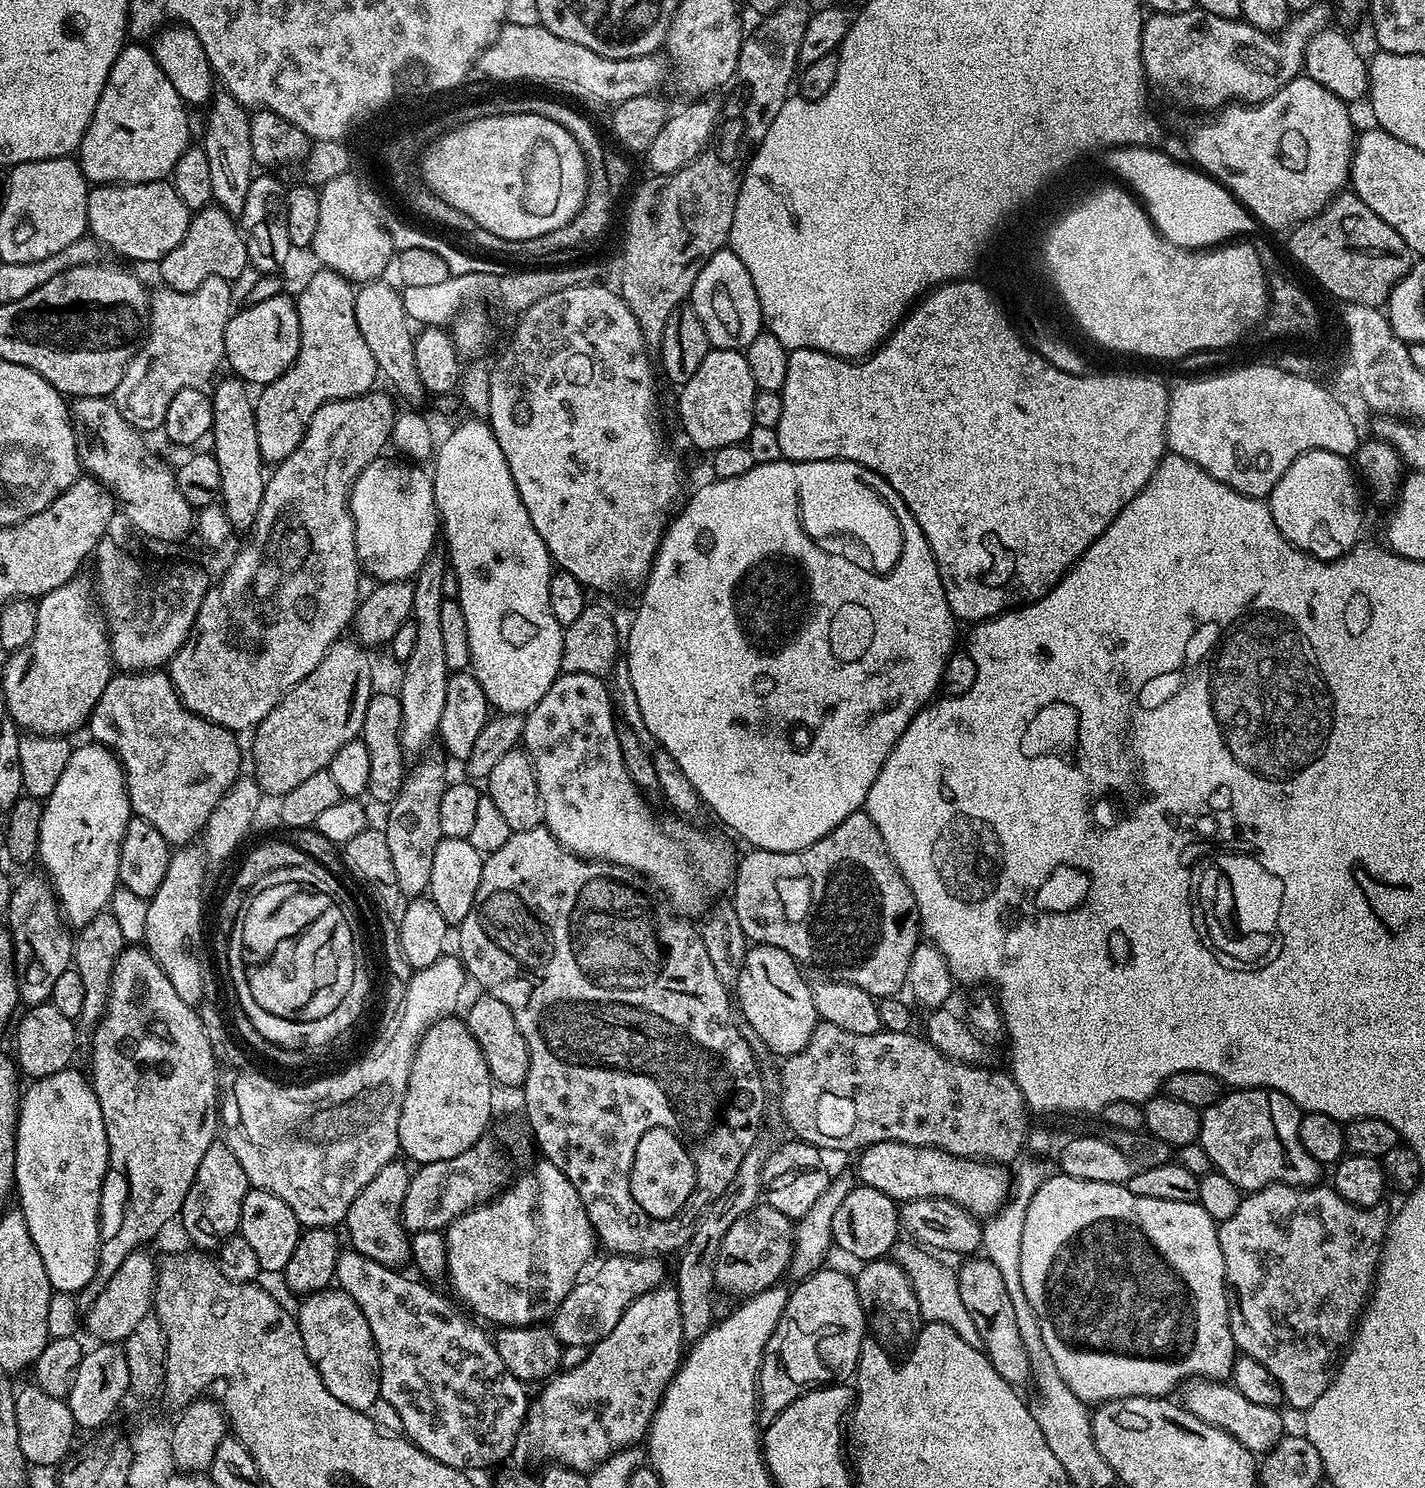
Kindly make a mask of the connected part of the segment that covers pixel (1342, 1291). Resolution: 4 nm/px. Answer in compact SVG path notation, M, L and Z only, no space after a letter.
M1271 1184L1260 1188L1256 1192L1249 1192L1241 1199L1238 1210L1230 1214L1230 1218L1219 1221L1216 1233L1218 1234L1218 1246L1222 1250L1222 1262L1224 1263L1224 1279L1228 1281L1231 1299L1234 1306L1228 1309L1228 1325L1232 1331L1232 1337L1237 1349L1243 1355L1254 1358L1274 1374L1278 1386L1284 1395L1283 1403L1292 1408L1307 1410L1326 1394L1332 1377L1336 1375L1336 1369L1349 1347L1354 1335L1354 1329L1370 1299L1370 1293L1376 1282L1376 1274L1380 1266L1380 1254L1384 1250L1384 1238L1388 1235L1390 1223L1389 1213L1383 1212L1383 1207L1363 1208L1346 1202L1336 1189L1331 1186L1313 1186L1310 1188L1295 1188L1289 1184Z

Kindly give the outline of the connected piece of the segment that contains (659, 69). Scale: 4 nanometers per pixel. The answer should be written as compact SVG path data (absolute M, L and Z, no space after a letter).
M505 23L484 49L478 68L492 80L553 80L568 92L581 92L607 106L626 102L626 98L655 93L664 75L670 72L669 61L660 54L615 60L594 54L594 50L586 50L586 46L578 46L578 42L558 38L558 34L540 24L514 26L509 23Z

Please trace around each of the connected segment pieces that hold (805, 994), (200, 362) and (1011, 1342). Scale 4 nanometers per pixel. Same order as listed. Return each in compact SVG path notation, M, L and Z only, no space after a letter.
M769 944L749 947L742 974L734 986L734 1000L744 1014L743 1021L754 1026L773 1057L798 1054L810 1042L818 1023L812 984L804 981L801 965L786 950Z
M210 278L198 286L193 292L179 292L173 288L157 287L157 292L151 293L148 301L148 334L144 337L134 358L126 366L122 374L122 382L118 382L112 391L111 401L116 405L118 414L130 422L130 426L141 434L149 434L163 429L166 410L178 390L187 388L204 388L207 380L216 372L219 364L225 363L224 335L226 322L234 311L232 305L233 285L222 278Z
M980 1254L965 1259L961 1264L964 1265L958 1268L956 1277L962 1306L966 1306L970 1318L974 1318L974 1326L978 1326L984 1355L1008 1384L1021 1386L1027 1380L1029 1383L1033 1379L1030 1358L1026 1358L1026 1346L1022 1346L1018 1326L1014 1326L1014 1306L1010 1303L1010 1294L1006 1294L1006 1282L1002 1282L1002 1274L998 1274L998 1266Z

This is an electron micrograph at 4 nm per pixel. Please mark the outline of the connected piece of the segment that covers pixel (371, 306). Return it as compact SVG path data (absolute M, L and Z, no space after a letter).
M383 279L364 282L355 289L354 318L364 339L366 350L370 350L372 363L396 387L395 395L405 400L405 405L420 406L426 399L422 378L418 378L418 366L414 362L414 328L404 309L404 297L395 292Z

